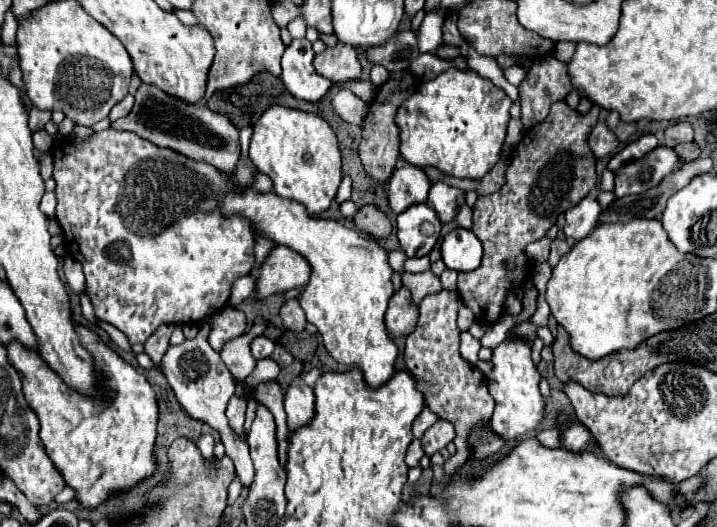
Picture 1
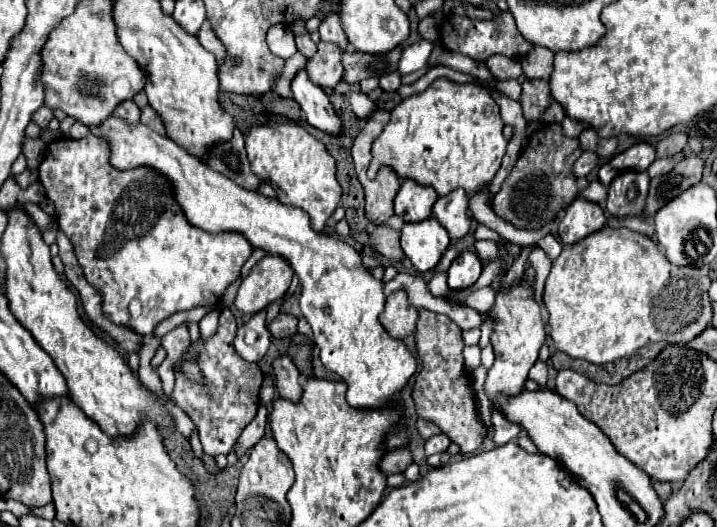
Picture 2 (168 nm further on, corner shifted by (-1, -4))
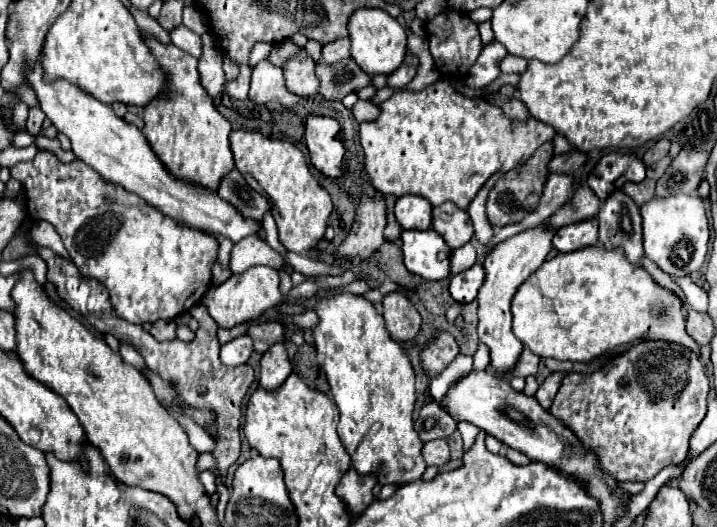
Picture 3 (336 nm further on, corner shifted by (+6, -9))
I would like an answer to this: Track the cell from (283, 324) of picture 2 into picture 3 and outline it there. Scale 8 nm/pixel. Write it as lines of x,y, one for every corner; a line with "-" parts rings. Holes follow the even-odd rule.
258,323
248,329
248,335
254,339
254,349
258,353
266,353
272,343
280,343
284,339
284,327
280,323

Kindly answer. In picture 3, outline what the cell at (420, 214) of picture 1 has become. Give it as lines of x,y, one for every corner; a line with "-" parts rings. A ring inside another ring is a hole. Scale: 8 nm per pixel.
402,231
402,255
410,273
420,275
426,281
438,281
450,273
450,247
444,239
432,231

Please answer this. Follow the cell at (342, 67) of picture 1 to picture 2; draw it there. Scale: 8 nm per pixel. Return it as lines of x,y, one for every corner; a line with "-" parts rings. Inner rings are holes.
319,42
317,52
307,60
305,70
311,80
321,88
335,88
341,82
343,66
341,66
341,48
329,42

